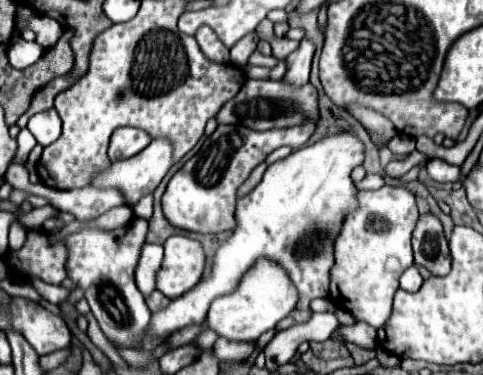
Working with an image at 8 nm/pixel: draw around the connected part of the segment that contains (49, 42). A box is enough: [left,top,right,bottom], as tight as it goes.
[16,16,63,50]

